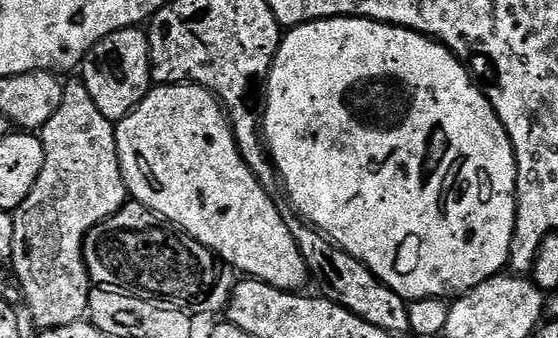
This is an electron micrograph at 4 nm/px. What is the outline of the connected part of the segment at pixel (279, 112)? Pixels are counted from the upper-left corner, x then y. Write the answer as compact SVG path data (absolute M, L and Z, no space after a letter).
M327 17L320 21L307 21L304 25L293 26L283 36L282 44L279 45L278 53L274 56L274 62L270 68L270 78L266 80L264 116L262 119L266 148L270 150L270 159L284 186L285 196L288 201L290 197L291 203L294 204L293 212L302 220L307 221L309 225L313 225L315 229L320 230L335 245L339 245L345 253L364 262L389 289L396 291L396 295L405 297L407 302L428 299L429 297L457 298L459 295L475 289L477 285L484 283L490 277L499 276L507 268L510 260L510 248L514 238L514 224L516 223L516 211L518 210L518 168L514 158L514 148L508 139L508 131L504 127L504 123L500 123L492 103L487 99L485 92L476 84L475 78L474 81L470 78L471 70L469 68L466 70L462 65L465 64L454 56L451 49L441 45L433 37L426 37L423 33L417 33L399 25L386 25L383 21L370 21L367 17Z

